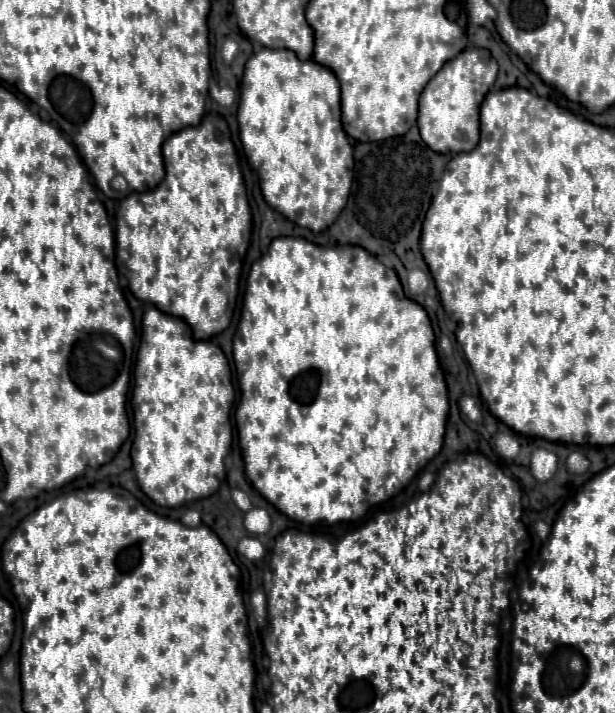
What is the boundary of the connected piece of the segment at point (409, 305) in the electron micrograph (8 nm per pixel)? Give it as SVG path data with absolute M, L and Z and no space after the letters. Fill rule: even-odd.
M294 237L274 239L270 251L250 269L232 353L240 385L240 403L236 407L234 419L244 457L244 473L248 475L256 491L290 519L306 525L316 521L358 521L368 513L372 505L384 503L390 497L398 495L412 481L412 477L442 449L444 423L448 415L448 393L444 373L434 349L434 331L430 319L424 307L404 295L396 271L384 267L362 247L316 247L304 239Z

